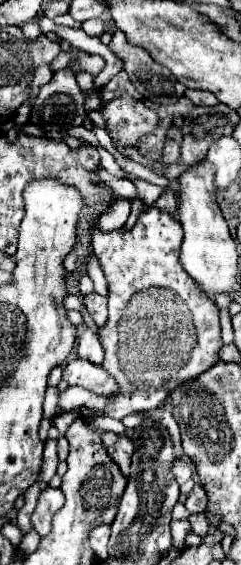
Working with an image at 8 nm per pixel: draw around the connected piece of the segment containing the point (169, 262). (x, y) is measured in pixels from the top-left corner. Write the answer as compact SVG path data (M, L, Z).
M148 206L142 216L138 218L136 226L128 232L112 230L100 232L92 226L92 248L104 276L108 280L108 320L100 328L100 344L106 352L102 368L116 380L118 392L112 396L98 396L86 388L70 386L66 392L60 394L58 412L76 410L78 406L88 406L102 410L104 414L122 420L134 412L148 412L158 408L174 388L186 384L190 378L210 370L214 364L220 362L220 320L216 304L202 294L192 282L192 278L182 268L180 256L180 242L182 242L182 226L170 214Z

